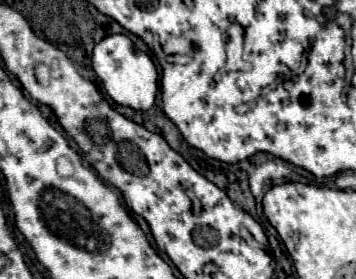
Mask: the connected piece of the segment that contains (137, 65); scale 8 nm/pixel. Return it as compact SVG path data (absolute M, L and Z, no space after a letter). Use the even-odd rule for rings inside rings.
M111 34L103 38L93 50L93 70L101 78L105 92L121 106L129 106L133 110L149 110L155 104L155 96L159 90L159 74L153 60L137 52L133 42L125 34Z

